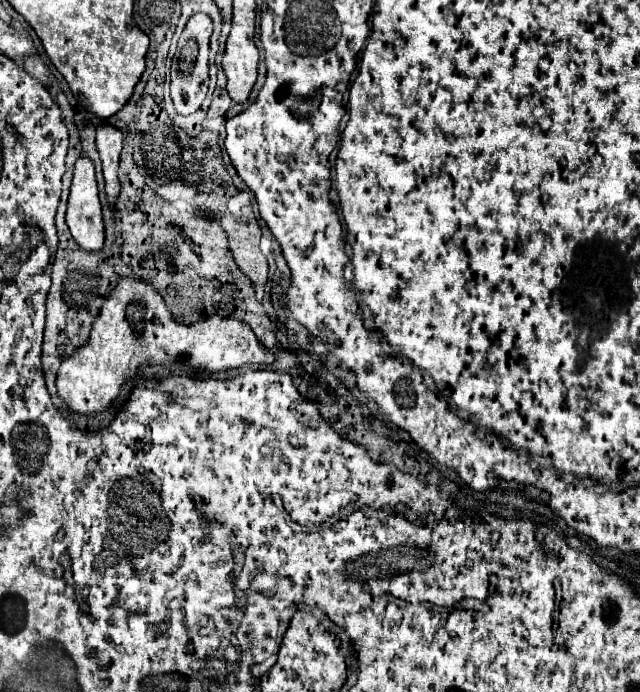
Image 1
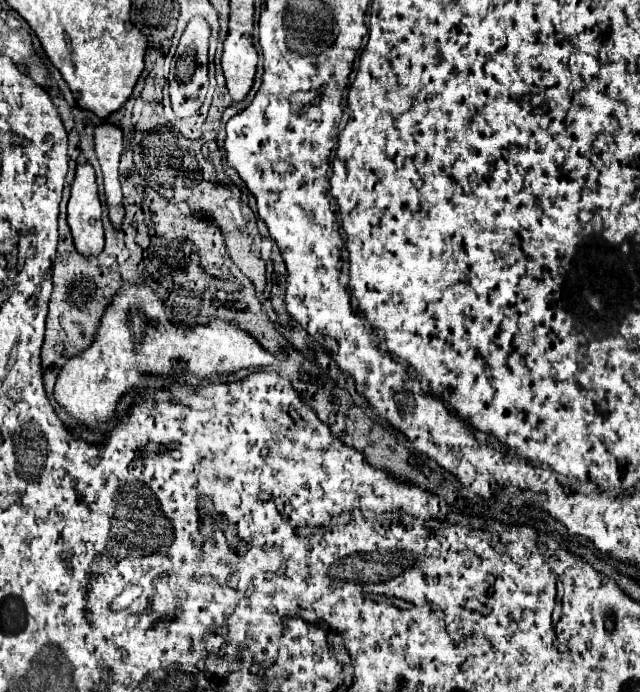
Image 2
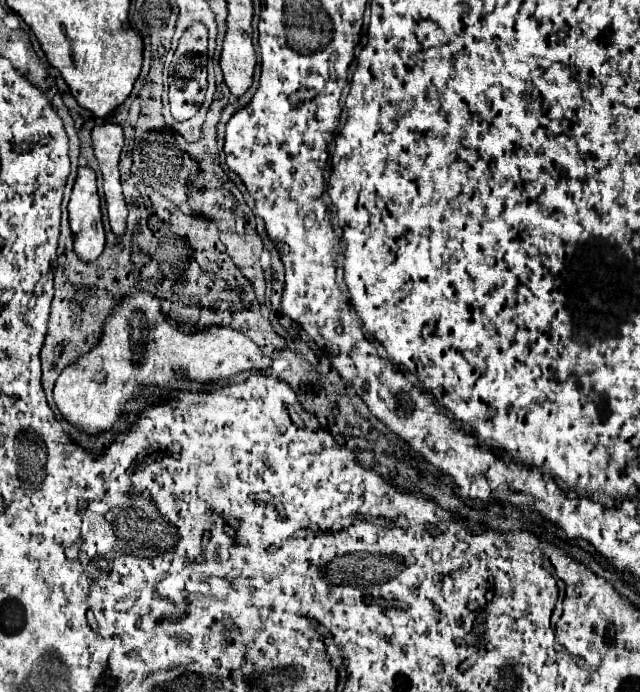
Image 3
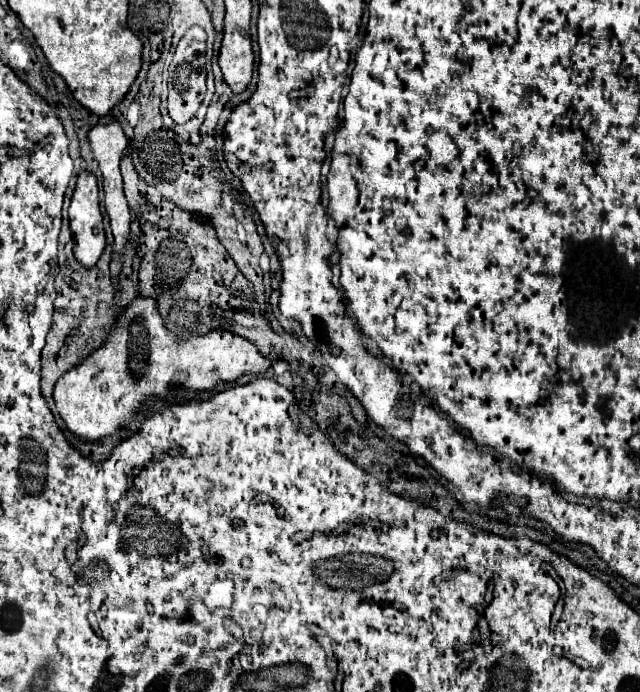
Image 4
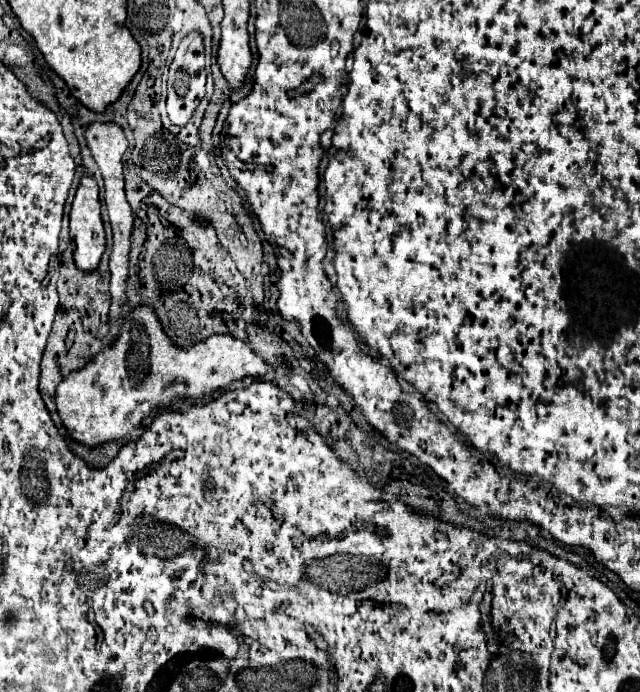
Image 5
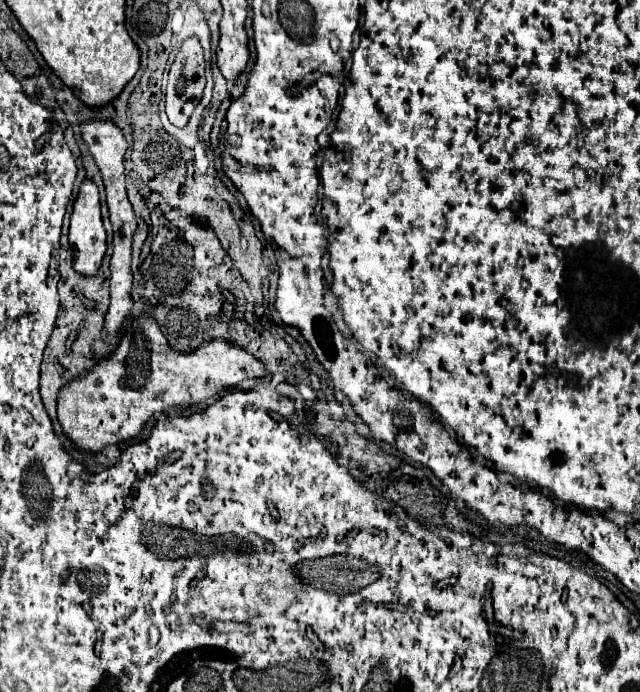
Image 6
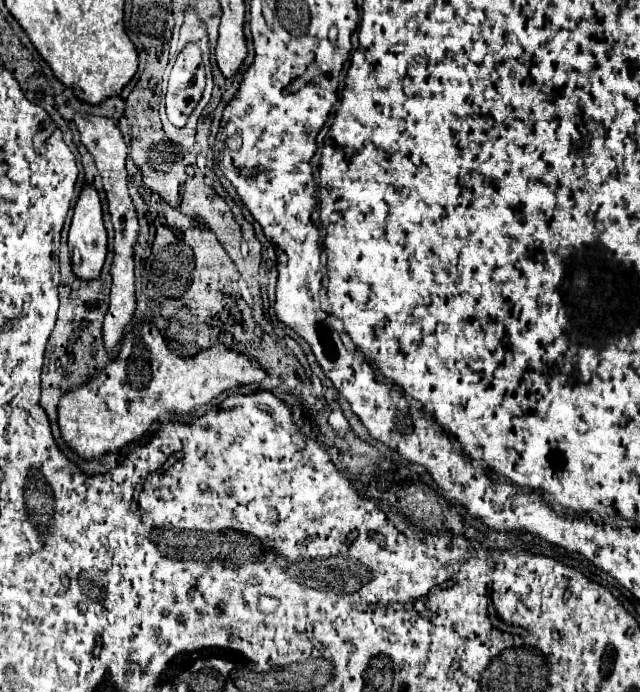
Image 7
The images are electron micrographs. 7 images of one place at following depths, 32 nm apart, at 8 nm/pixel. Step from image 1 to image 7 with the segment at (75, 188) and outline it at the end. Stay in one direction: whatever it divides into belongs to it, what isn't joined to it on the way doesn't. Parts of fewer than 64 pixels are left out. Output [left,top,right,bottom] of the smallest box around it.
[68,184,106,280]

